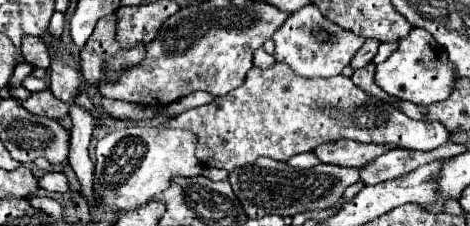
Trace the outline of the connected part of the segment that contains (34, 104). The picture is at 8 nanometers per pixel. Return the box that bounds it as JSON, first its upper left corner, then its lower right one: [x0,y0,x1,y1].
[23,90,69,118]

